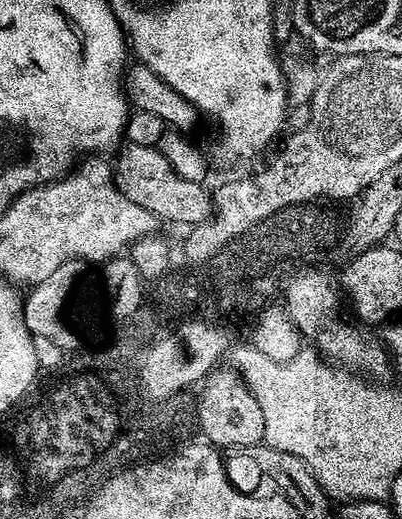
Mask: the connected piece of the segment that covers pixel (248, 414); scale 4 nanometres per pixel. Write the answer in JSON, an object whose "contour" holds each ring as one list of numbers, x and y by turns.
{"contour":[[211,370,202,388,202,398,200,394,196,402,196,426,207,443,217,448,233,448,257,446,265,439,264,412,237,370]]}

